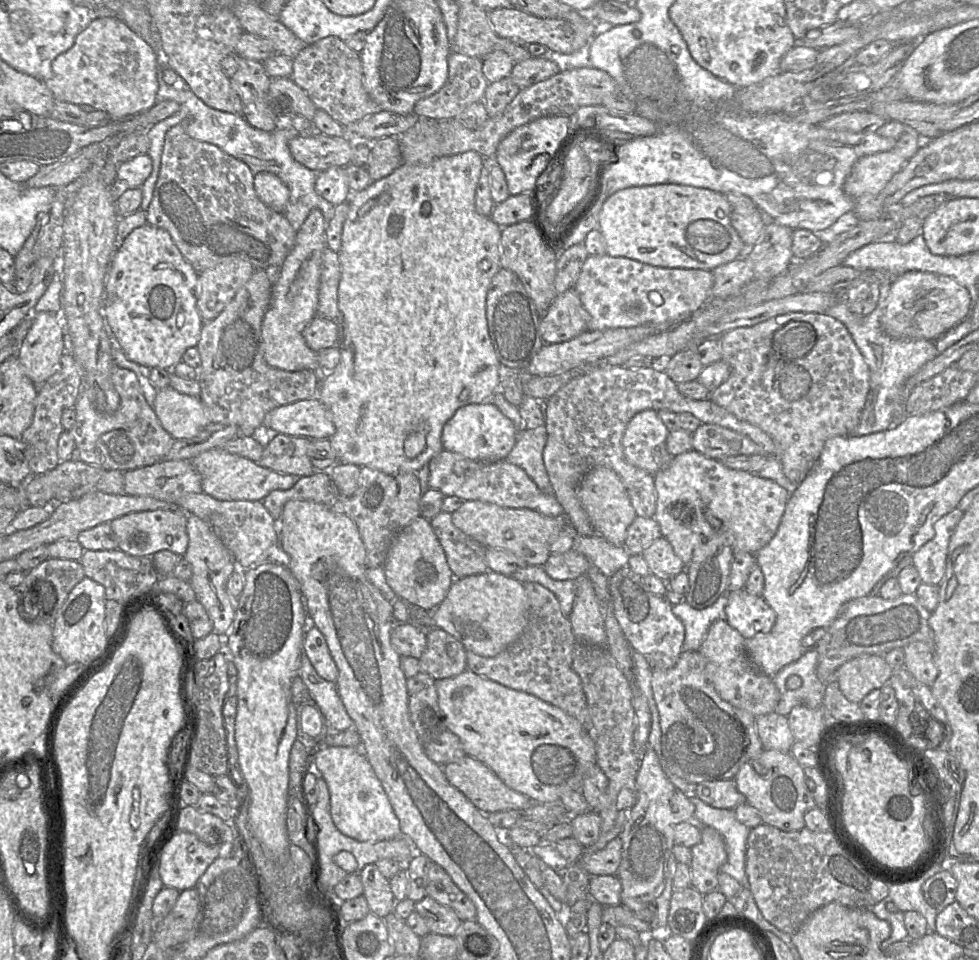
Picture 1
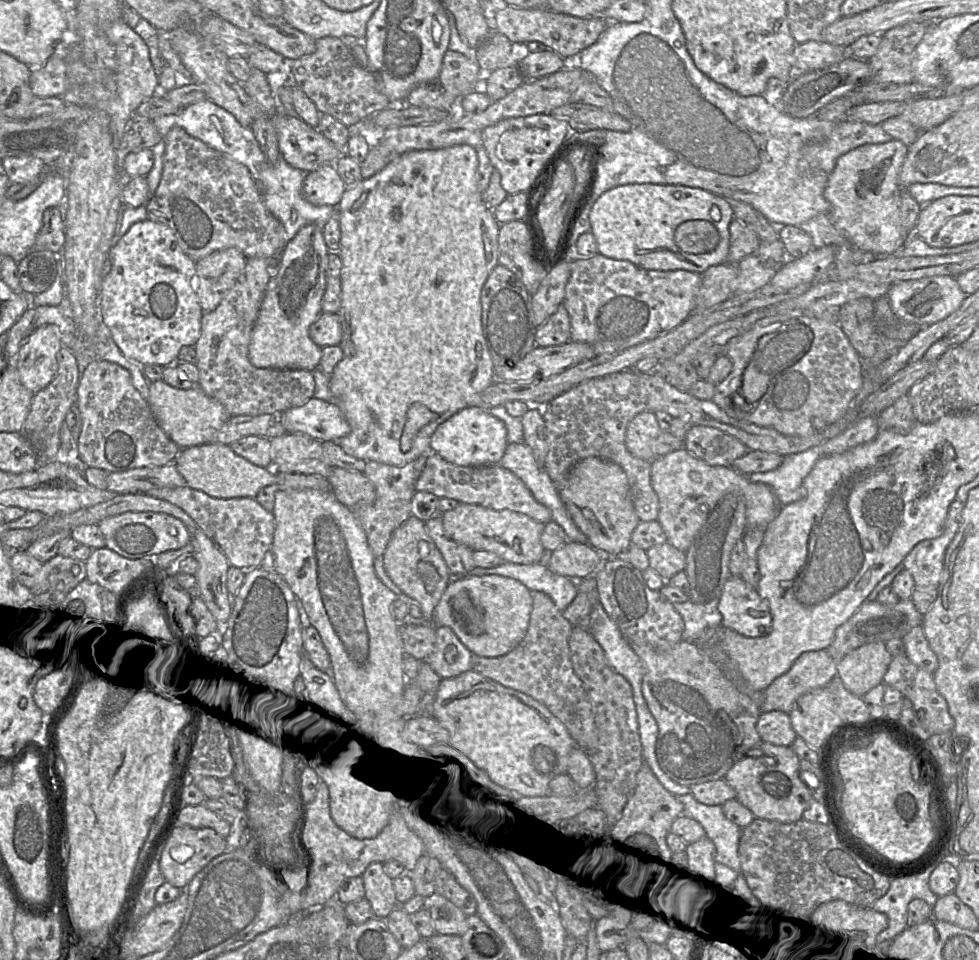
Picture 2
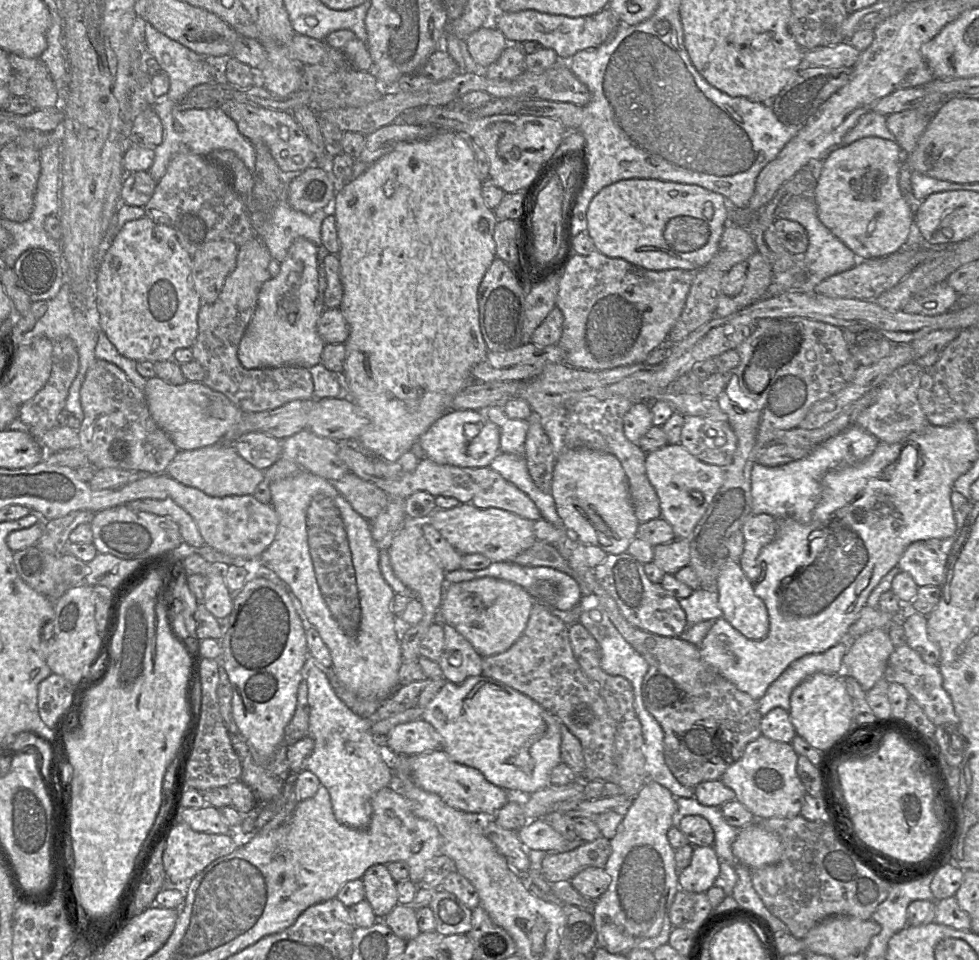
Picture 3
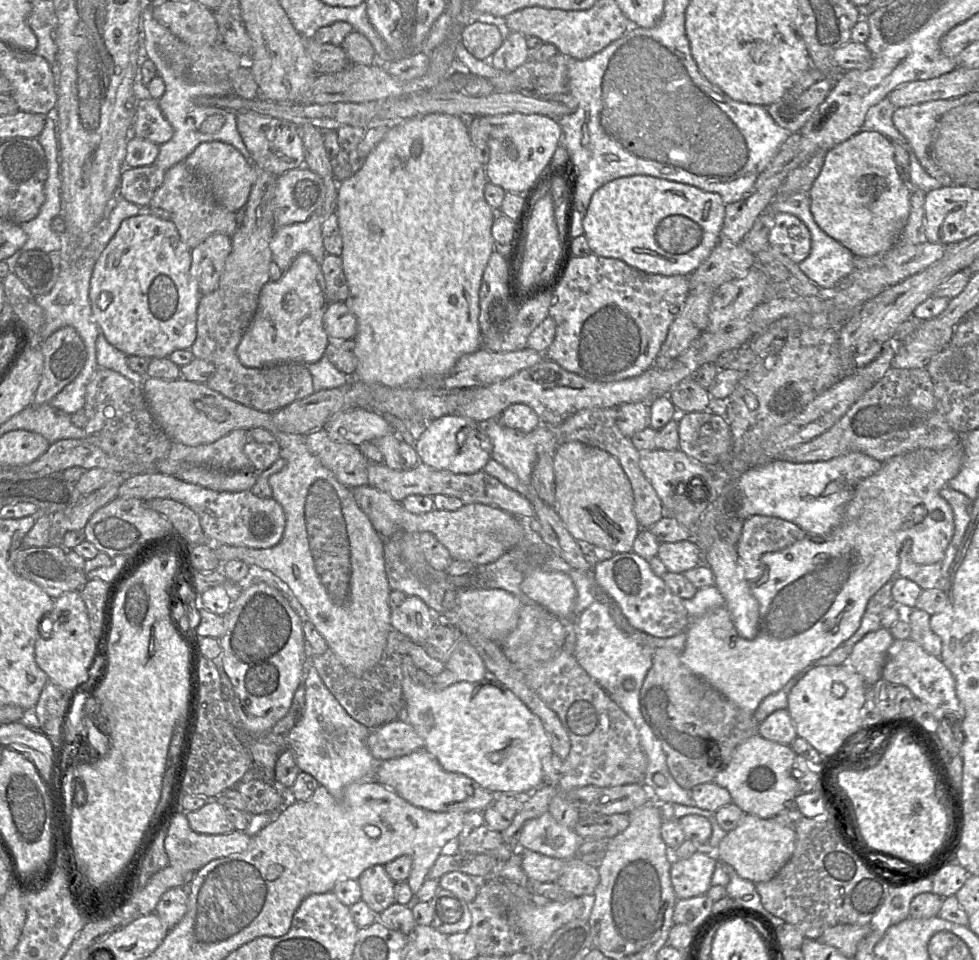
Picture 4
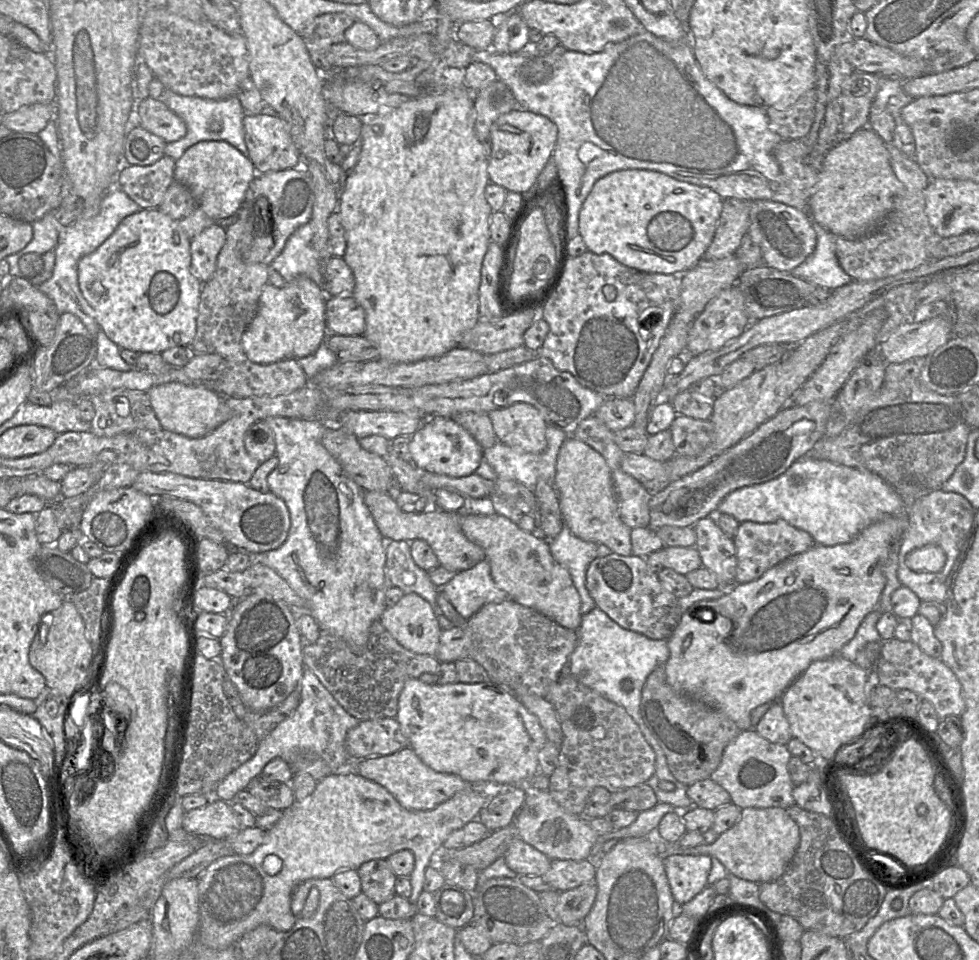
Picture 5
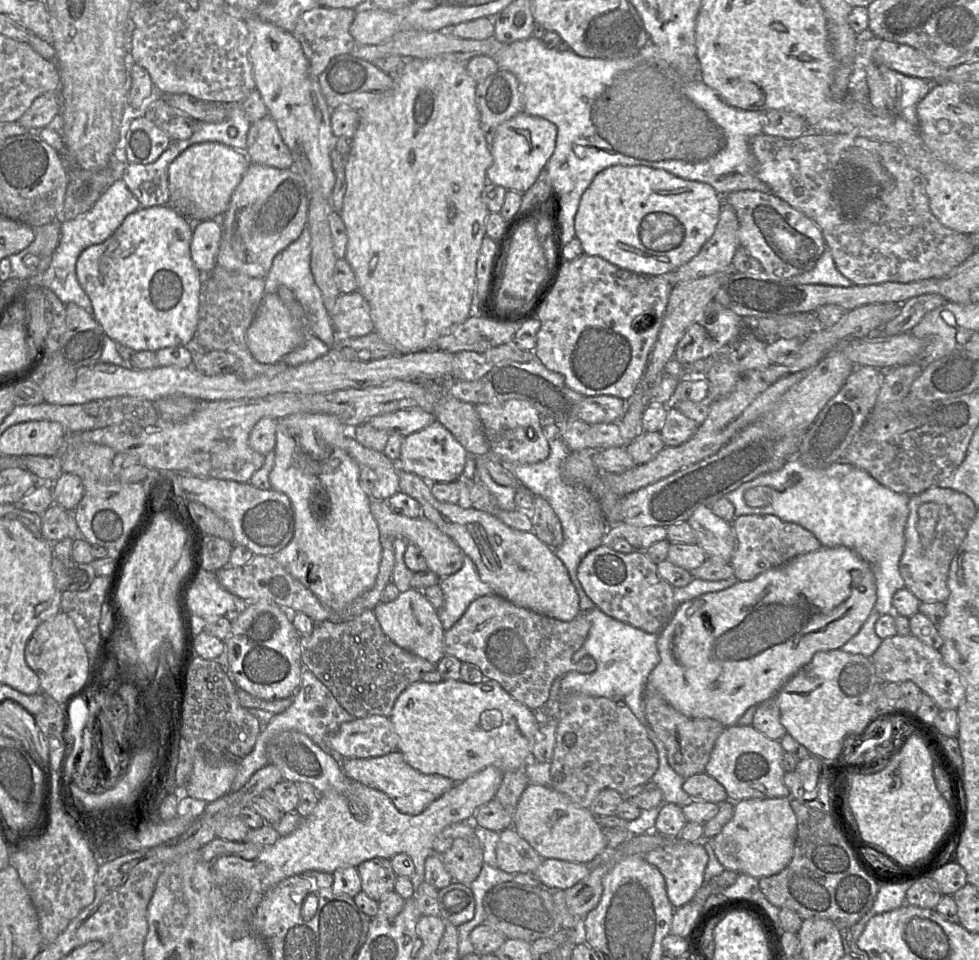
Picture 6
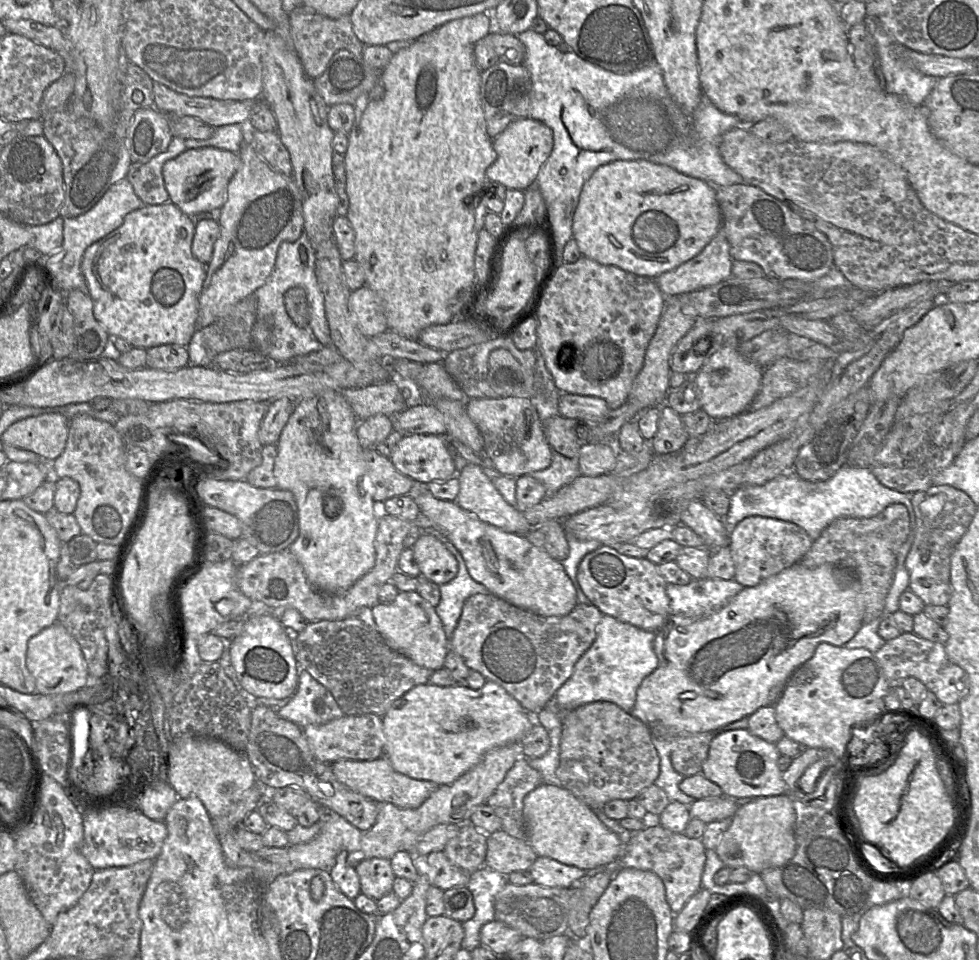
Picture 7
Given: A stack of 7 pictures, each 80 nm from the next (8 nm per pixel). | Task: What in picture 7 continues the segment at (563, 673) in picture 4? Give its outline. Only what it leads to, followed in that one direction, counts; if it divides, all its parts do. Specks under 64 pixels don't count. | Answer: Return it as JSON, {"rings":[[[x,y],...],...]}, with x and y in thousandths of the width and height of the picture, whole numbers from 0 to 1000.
{"rings":[[[624,731],[593,734],[574,747],[572,795],[568,807],[574,820],[581,823],[604,843],[615,843],[627,832],[646,833],[668,817],[674,805],[674,790],[666,774],[664,758]]]}

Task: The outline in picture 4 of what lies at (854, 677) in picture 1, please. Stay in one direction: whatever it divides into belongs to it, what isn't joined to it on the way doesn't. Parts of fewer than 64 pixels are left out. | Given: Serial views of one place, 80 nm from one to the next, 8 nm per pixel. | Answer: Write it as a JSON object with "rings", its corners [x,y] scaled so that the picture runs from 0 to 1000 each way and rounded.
{"rings":[[[900,653],[871,673],[865,692],[882,705],[886,715],[893,714],[901,705],[905,681],[912,669],[909,656]]]}

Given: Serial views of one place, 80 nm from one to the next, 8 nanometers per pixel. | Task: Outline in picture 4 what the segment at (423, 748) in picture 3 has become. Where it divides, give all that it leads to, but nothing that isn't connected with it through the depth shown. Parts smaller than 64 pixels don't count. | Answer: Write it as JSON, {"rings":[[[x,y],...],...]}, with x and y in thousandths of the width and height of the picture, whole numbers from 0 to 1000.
{"rings":[[[403,749],[379,759],[374,776],[385,793],[410,789],[433,780],[433,772],[413,749]]]}

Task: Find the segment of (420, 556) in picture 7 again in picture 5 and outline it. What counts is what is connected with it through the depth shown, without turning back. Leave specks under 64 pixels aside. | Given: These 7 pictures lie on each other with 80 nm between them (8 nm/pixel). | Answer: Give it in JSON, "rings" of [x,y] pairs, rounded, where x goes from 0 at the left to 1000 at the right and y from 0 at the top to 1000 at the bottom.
{"rings":[[[372,511],[372,524],[394,565],[415,564],[420,566],[423,563],[433,563],[446,579],[448,589],[464,596],[481,593],[496,583],[495,574],[474,557],[470,548],[471,534],[456,533],[447,529],[438,529],[428,535],[413,534],[407,528],[402,516],[386,511]]]}

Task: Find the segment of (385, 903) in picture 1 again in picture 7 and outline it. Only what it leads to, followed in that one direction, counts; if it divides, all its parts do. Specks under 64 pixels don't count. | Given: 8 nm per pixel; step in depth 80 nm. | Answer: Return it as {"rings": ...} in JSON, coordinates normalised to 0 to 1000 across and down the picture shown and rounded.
{"rings":[[[377,894],[364,902],[369,929],[383,939],[401,928],[403,910],[399,897],[394,894]]]}

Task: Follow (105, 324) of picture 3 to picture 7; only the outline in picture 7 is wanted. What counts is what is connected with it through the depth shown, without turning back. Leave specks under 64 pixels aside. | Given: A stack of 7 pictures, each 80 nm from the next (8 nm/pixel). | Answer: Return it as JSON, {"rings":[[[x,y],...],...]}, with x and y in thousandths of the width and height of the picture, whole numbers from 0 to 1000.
{"rings":[[[174,209],[162,214],[147,214],[131,222],[120,239],[96,252],[87,260],[82,279],[90,299],[91,308],[95,314],[95,327],[112,350],[123,351],[137,363],[152,364],[168,358],[191,361],[201,343],[202,311],[210,288],[210,276],[202,272],[195,261],[198,238],[197,228]]]}

